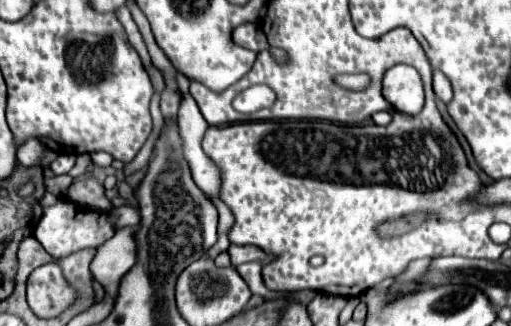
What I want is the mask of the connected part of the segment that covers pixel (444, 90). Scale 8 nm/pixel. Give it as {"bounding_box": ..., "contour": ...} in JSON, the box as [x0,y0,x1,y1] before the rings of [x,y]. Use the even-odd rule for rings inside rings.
{"bounding_box":[433,72,453,104],"contour":[[[433,72],[433,90],[435,90],[435,96],[441,98],[445,104],[449,104],[453,100],[453,88],[451,88],[451,82],[441,74],[441,72]]]}

